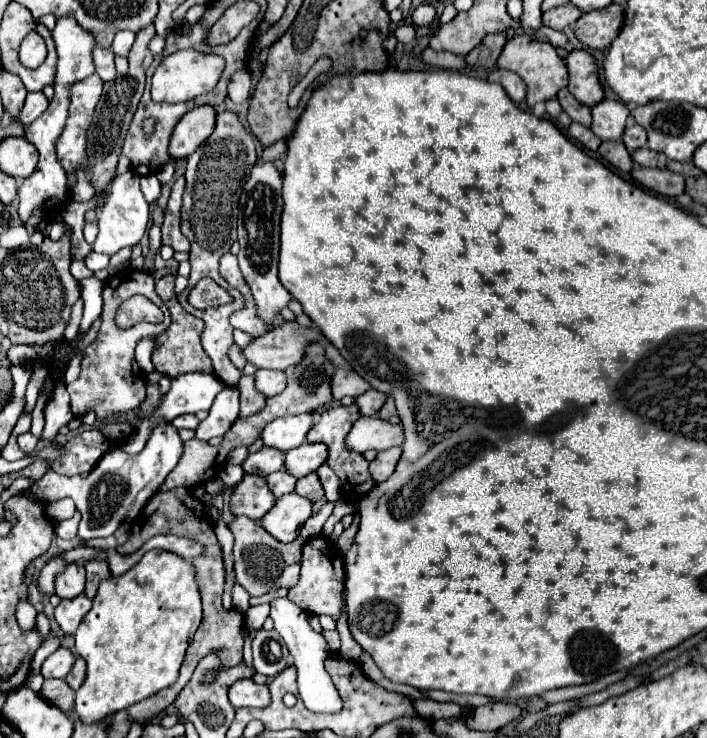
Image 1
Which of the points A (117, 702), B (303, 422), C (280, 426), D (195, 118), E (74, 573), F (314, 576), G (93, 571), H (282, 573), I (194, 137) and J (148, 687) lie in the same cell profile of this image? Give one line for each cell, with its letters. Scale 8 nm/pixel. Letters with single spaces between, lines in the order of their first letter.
A J
B C
D I
E
F
G
H

